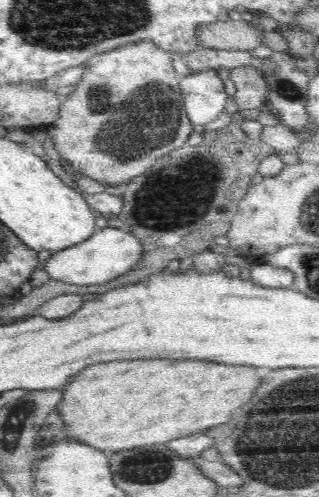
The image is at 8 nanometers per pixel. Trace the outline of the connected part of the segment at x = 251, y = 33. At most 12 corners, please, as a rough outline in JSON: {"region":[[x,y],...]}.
{"region":[[218,21],[194,33],[204,48],[253,51],[264,32],[255,22]]}

